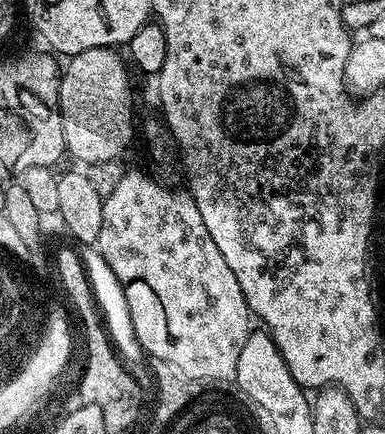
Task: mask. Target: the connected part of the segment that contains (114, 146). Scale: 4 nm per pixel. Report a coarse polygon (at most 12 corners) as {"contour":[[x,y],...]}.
{"contour":[[80,51],[58,78],[66,152],[119,160],[136,137],[131,70]]}

